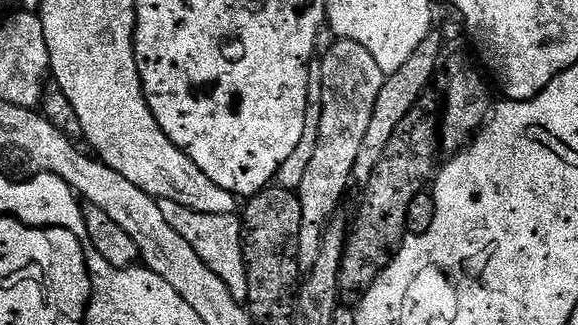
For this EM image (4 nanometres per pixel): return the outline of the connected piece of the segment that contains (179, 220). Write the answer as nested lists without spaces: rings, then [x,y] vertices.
[[[159,201],[165,220],[169,227],[201,255],[201,263],[225,283],[225,287],[234,295],[240,303],[246,302],[249,291],[249,279],[247,278],[247,264],[243,258],[243,226],[240,218],[235,215],[205,215],[201,211],[193,211],[189,207],[181,207],[181,203],[172,201]]]

